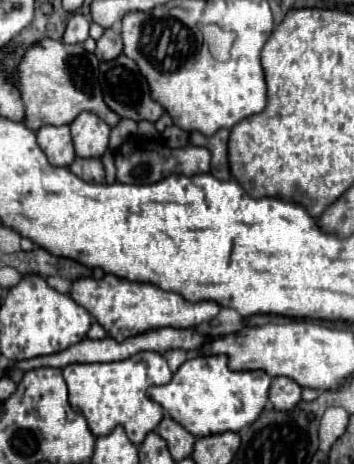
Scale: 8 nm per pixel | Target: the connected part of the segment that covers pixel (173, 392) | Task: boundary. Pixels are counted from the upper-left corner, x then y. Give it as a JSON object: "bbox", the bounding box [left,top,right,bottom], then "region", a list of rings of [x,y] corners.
{"bbox":[147,356,271,436],"region":[[[195,356],[189,358],[165,386],[151,386],[147,394],[163,406],[163,410],[193,436],[211,436],[223,432],[239,432],[253,424],[267,404],[271,378],[263,370],[233,372],[227,368],[227,356]]]}

